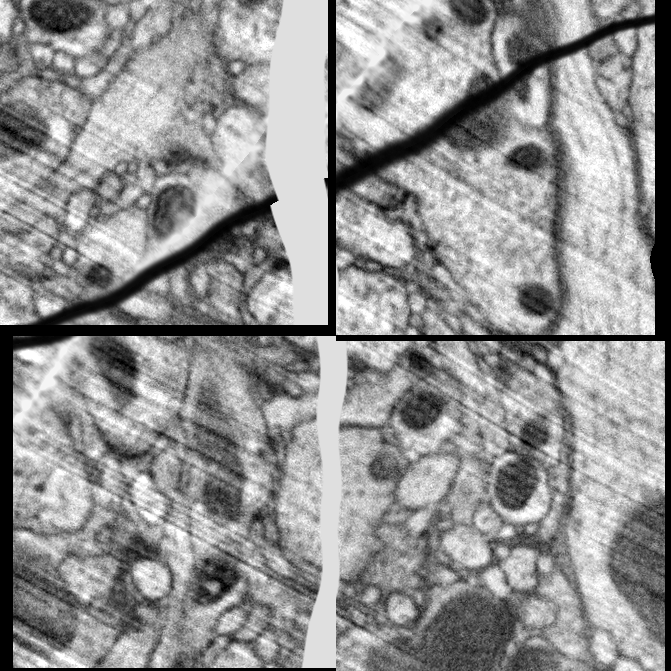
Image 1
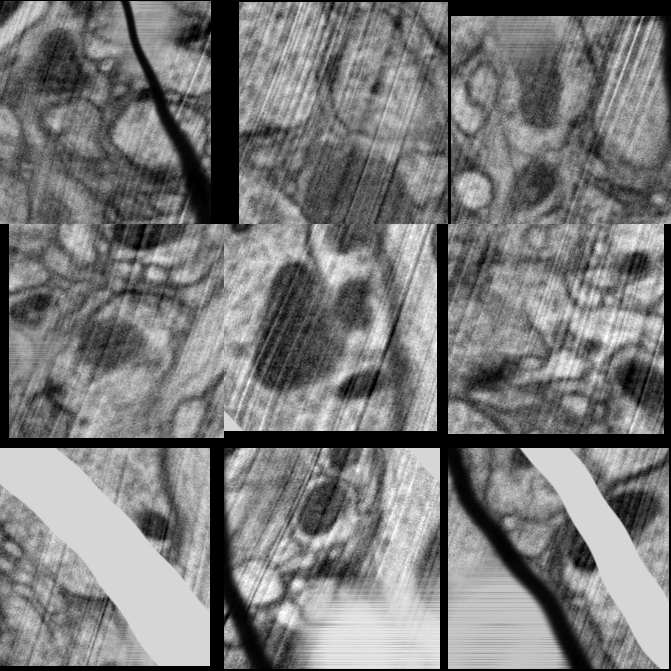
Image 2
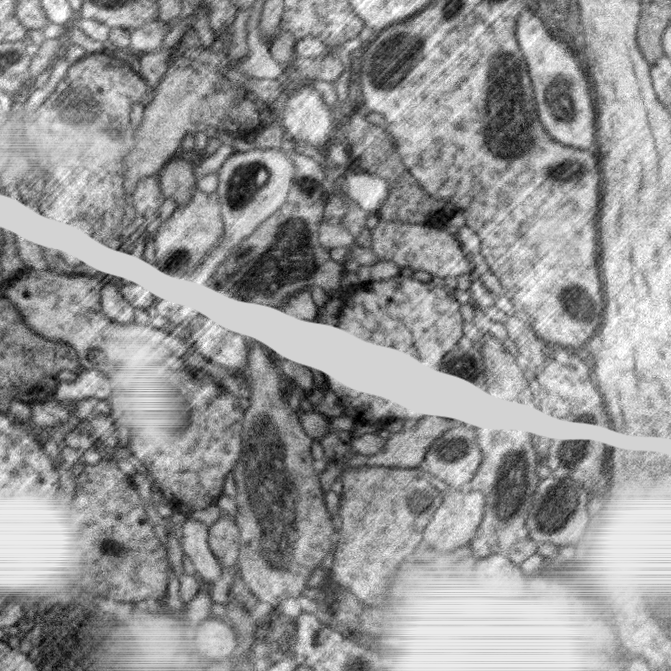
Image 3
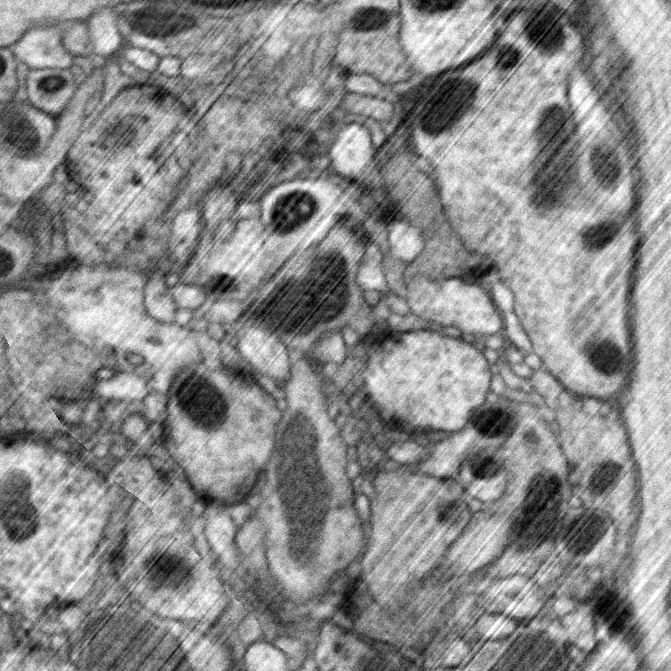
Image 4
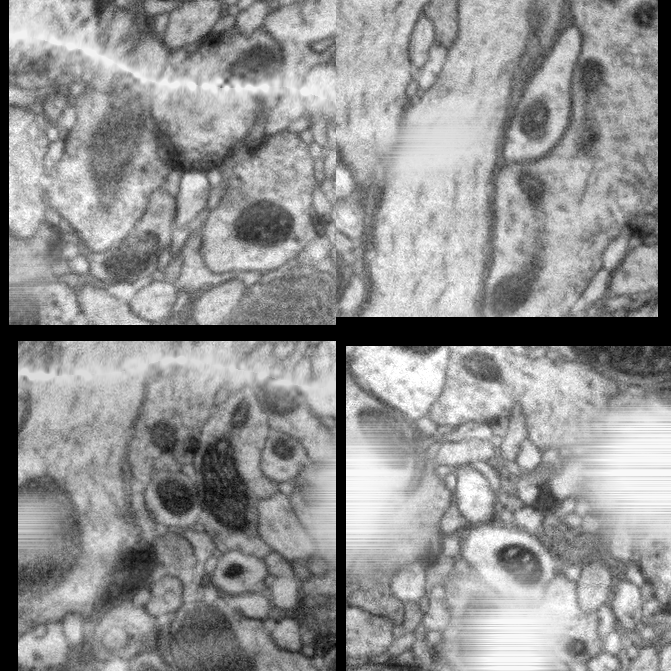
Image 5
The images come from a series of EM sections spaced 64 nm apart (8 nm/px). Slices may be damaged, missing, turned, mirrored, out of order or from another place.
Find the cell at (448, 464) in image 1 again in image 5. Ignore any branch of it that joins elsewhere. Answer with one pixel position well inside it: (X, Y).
(276, 522)

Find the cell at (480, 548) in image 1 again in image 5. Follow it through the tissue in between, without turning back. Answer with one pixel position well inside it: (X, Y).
(234, 573)

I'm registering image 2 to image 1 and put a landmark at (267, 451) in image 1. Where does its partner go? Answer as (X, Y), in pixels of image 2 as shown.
(584, 60)

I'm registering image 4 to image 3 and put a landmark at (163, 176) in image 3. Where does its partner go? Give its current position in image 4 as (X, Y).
(206, 202)

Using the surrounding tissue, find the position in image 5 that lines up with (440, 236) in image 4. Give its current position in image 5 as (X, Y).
(373, 569)

